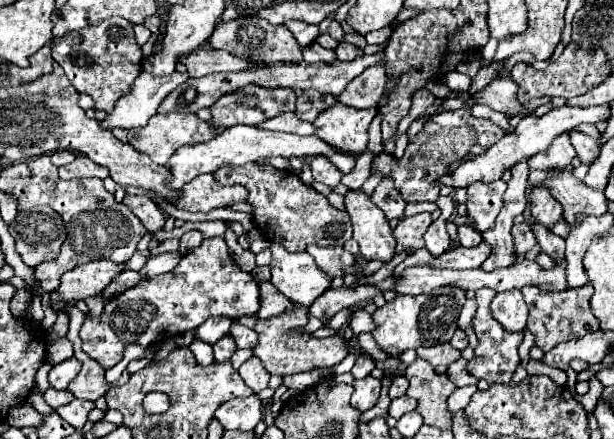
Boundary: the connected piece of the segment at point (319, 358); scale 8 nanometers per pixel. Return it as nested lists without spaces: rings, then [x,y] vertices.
[[[293,304],[291,312],[257,320],[255,332],[259,336],[259,342],[253,348],[253,354],[263,362],[267,372],[285,376],[291,372],[309,372],[315,368],[329,368],[339,364],[349,354],[349,344],[341,334],[321,340],[311,336],[309,332],[299,332],[299,328],[303,328],[307,322],[309,322],[309,310],[301,304]]]

